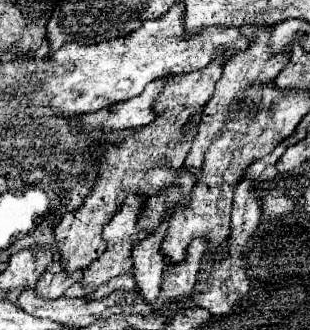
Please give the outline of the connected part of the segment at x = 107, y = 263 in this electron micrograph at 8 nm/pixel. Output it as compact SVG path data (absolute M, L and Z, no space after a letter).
M128 196L122 212L118 212L118 216L114 216L114 220L110 220L110 224L106 224L106 228L104 228L102 236L106 240L106 252L98 260L94 260L94 264L90 264L90 268L86 268L80 282L76 282L72 288L66 290L66 294L64 294L66 298L86 298L88 294L92 294L96 288L104 286L112 278L132 270L132 250L144 238L144 232L138 232L136 222L138 222L138 196Z

